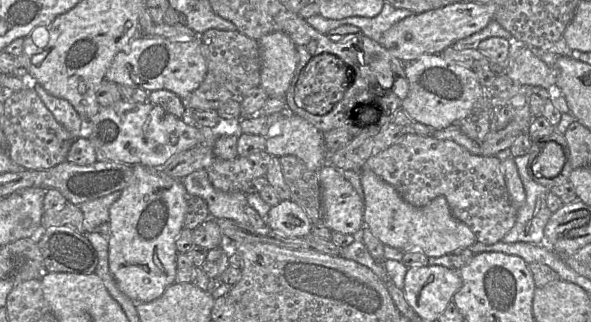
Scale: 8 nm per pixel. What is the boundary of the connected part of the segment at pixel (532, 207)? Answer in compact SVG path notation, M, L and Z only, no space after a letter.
M528 153L511 158L516 163L526 199L517 210L514 226L502 238L502 242L545 244L544 229L552 215L547 206L547 193L550 190L533 178Z

